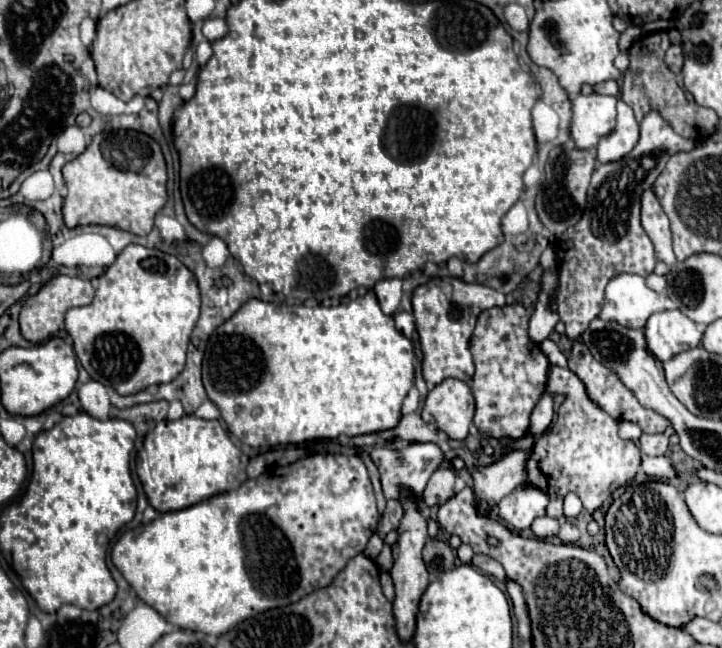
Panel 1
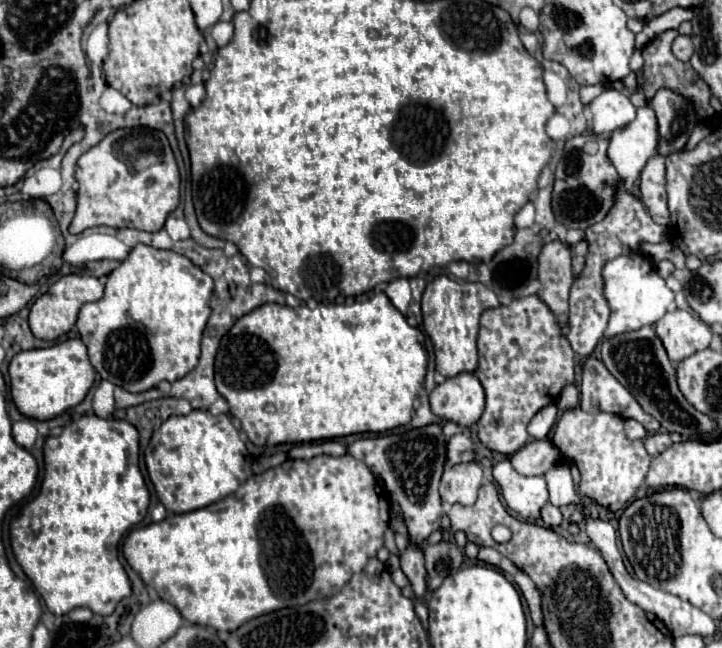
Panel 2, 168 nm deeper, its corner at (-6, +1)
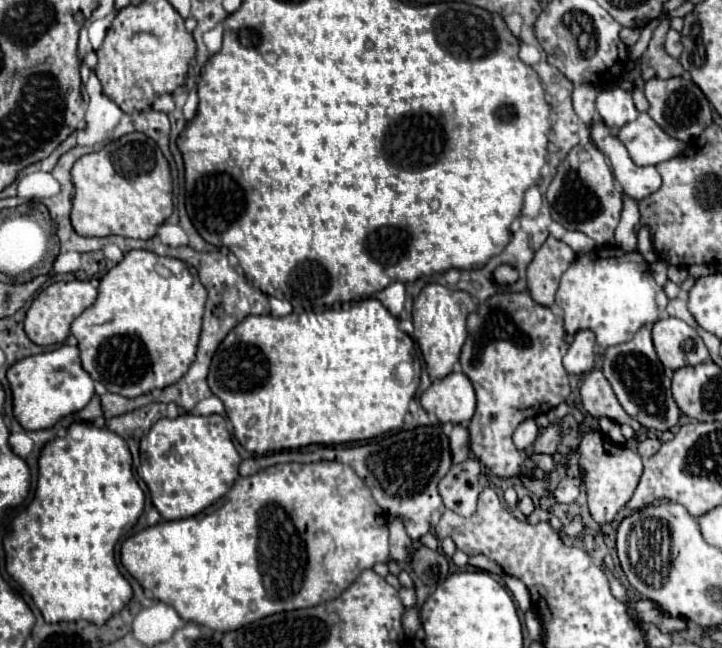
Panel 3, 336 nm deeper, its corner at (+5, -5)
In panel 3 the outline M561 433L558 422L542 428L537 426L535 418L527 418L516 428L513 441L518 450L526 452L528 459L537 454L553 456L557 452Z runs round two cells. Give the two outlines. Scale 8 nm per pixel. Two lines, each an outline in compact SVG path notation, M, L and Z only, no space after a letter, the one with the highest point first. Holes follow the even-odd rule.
M527 418L523 420L516 428L513 441L518 450L528 452L531 446L534 445L534 441L538 438L542 431L542 427L537 426L535 418Z
M552 423L542 428L541 433L539 434L536 441L534 441L534 445L531 446L526 455L528 459L532 459L533 455L544 454L553 456L556 454L556 448L558 446L559 441L561 440L561 428L559 427L559 423Z

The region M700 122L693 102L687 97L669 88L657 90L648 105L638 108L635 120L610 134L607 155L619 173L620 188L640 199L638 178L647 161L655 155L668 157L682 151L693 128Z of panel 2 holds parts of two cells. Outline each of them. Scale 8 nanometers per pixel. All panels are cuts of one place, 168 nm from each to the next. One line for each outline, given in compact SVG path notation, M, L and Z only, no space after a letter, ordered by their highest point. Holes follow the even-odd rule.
M660 88L649 104L657 117L660 135L656 155L668 157L682 151L693 128L701 122L693 102L674 90Z
M648 104L643 108L638 108L635 120L623 126L623 128L614 130L609 139L610 144L607 155L619 173L620 188L640 199L641 193L638 186L640 172L647 164L647 161L656 155L660 141L657 117L651 105Z

